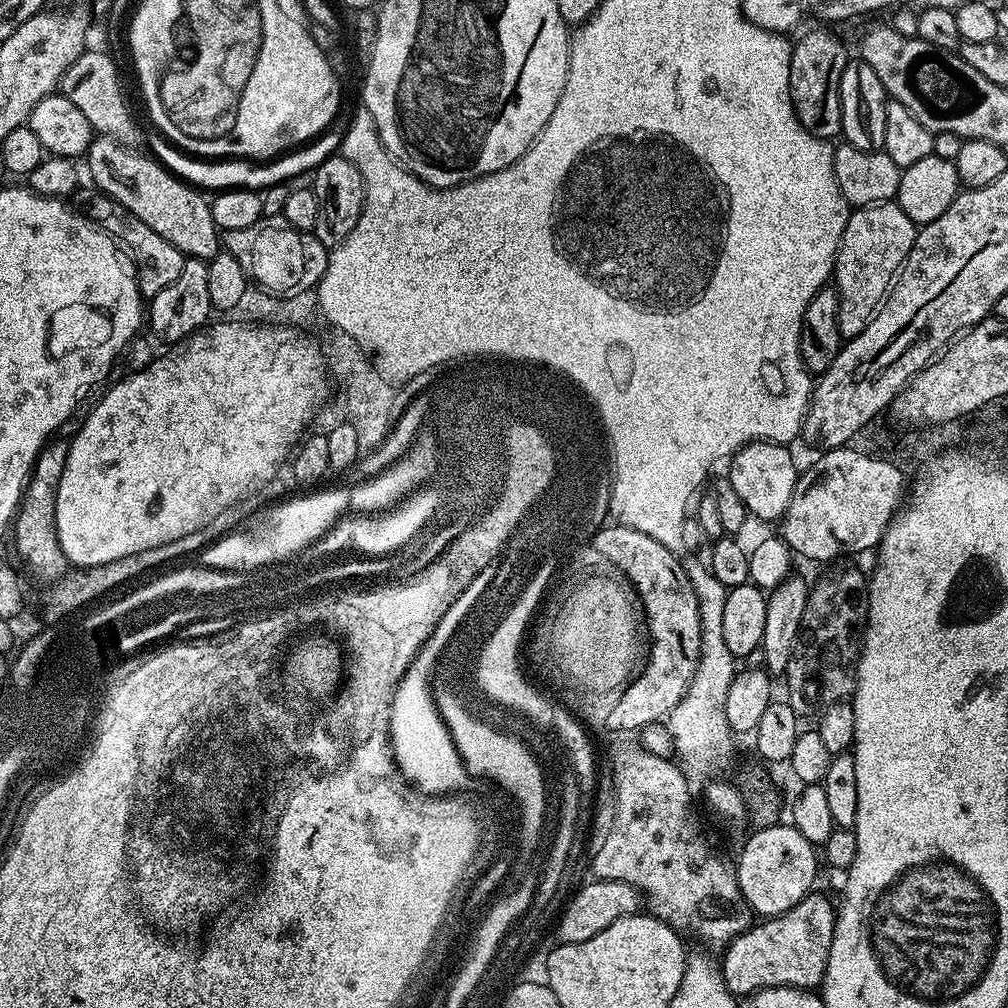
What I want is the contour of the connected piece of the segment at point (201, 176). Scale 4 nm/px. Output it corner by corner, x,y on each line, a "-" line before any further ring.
335,128
327,129
308,145
299,147
294,151
285,153
272,161
263,163
264,166
250,166
249,161
240,158
224,158
221,160
203,160
192,157
172,145
161,133
153,132
148,138
148,149
155,159
168,168
173,175
195,187
216,188
215,190
263,190
270,185
285,183
306,171
313,171
322,161
328,159
340,147
343,133

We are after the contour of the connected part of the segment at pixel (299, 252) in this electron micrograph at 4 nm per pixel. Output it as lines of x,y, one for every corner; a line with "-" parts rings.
283,215
261,218
245,228
225,231
222,236
222,248
241,264
249,279
274,294
315,289
328,268
329,249
324,248
312,232
300,232
289,220
284,219

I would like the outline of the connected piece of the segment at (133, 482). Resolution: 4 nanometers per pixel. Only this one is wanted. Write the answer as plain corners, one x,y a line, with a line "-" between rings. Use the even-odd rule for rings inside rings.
227,318
217,320
217,324
209,322
197,332
191,332
185,340
171,345
167,349
168,356
158,357
141,372
118,381
109,392
105,391
85,415
89,416
77,430
76,437
71,437
66,466
62,470
62,482
56,487
56,533
69,565
76,568
100,566
127,555
150,550
151,547
175,542
188,534
201,532
203,520
212,520
212,515
220,512
223,504
232,504
236,496
246,494
254,486
260,485
260,480
275,470
276,459
284,456
284,451
292,450
301,426
316,420
316,411
324,404
326,380
322,362
316,357
316,347
308,344
304,336
296,336
285,328
243,328
234,326

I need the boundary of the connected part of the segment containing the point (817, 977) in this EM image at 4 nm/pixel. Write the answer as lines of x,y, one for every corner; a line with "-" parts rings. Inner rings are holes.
813,890
780,916
761,919
723,949
722,971
733,996
743,998
764,988
816,990
824,983
837,909
819,890

